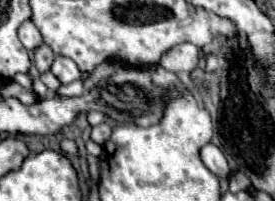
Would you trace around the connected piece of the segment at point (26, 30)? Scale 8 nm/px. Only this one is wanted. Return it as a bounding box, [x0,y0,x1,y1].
[19,21,43,51]

